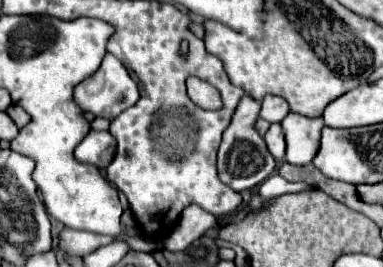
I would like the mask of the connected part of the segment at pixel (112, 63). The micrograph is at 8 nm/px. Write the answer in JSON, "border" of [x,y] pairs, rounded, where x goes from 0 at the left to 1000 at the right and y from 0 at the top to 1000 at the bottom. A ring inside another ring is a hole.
{"border":[[[277,206],[261,258],[219,296],[198,333],[193,333],[193,371],[198,386],[230,416],[230,423],[245,423],[251,438],[277,438],[277,446],[298,446],[303,431],[313,431],[319,416],[329,416],[334,401],[345,401],[355,378],[360,378],[366,348],[360,348],[360,318],[350,311],[350,296],[339,288],[334,258],[319,243],[313,221],[303,221],[298,206]]]}

